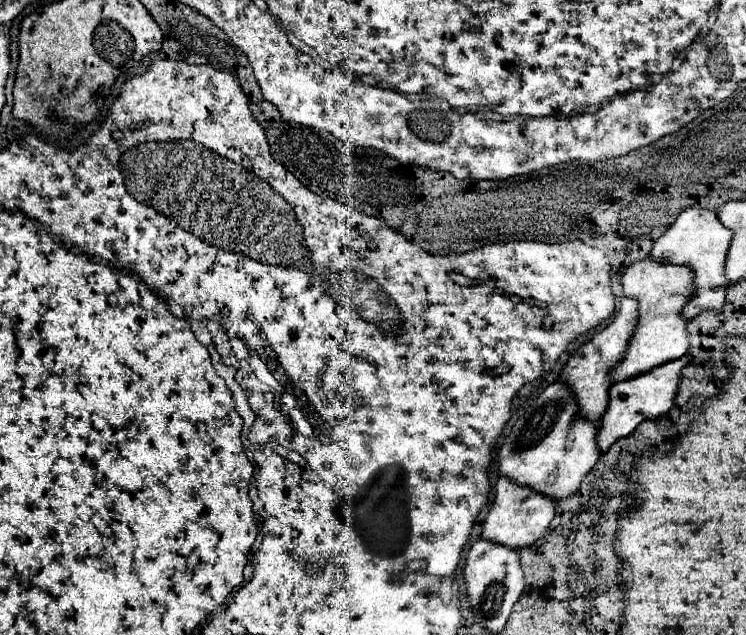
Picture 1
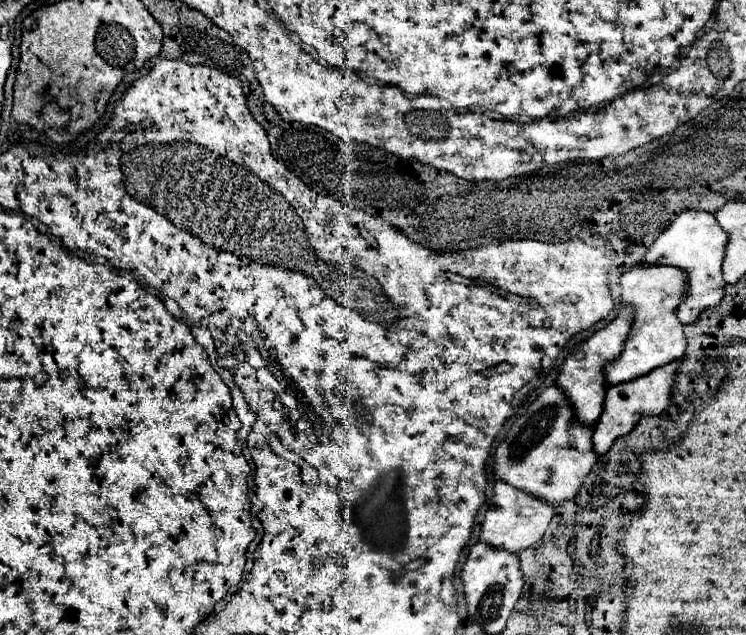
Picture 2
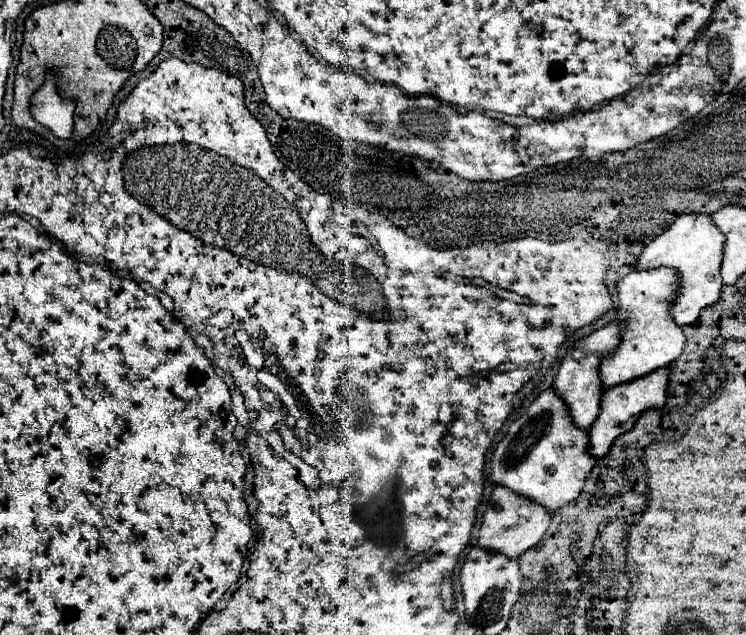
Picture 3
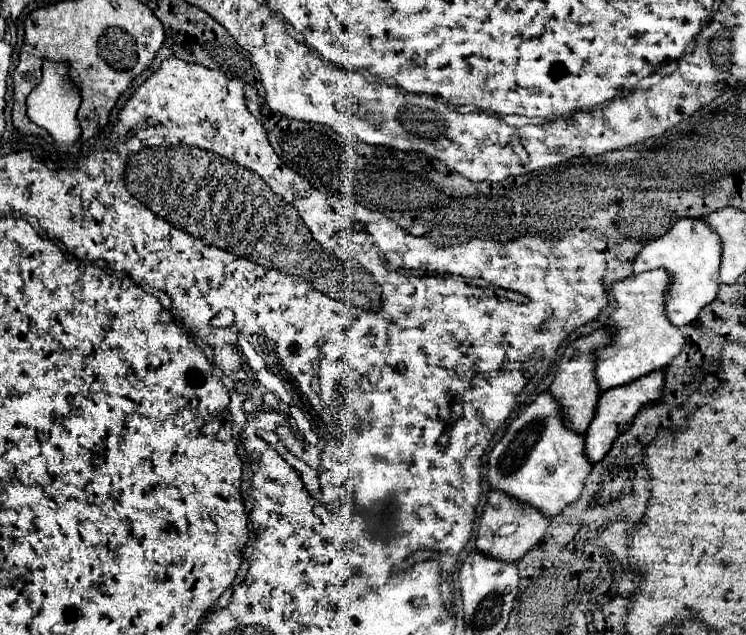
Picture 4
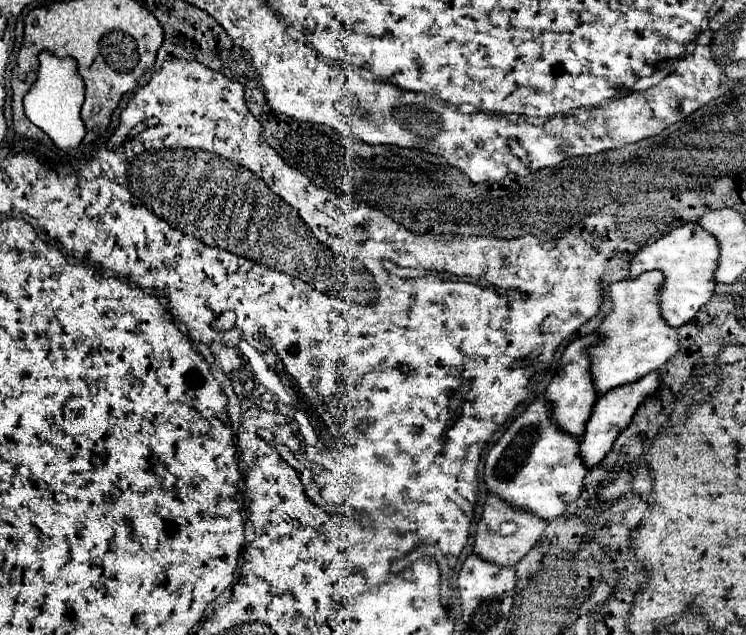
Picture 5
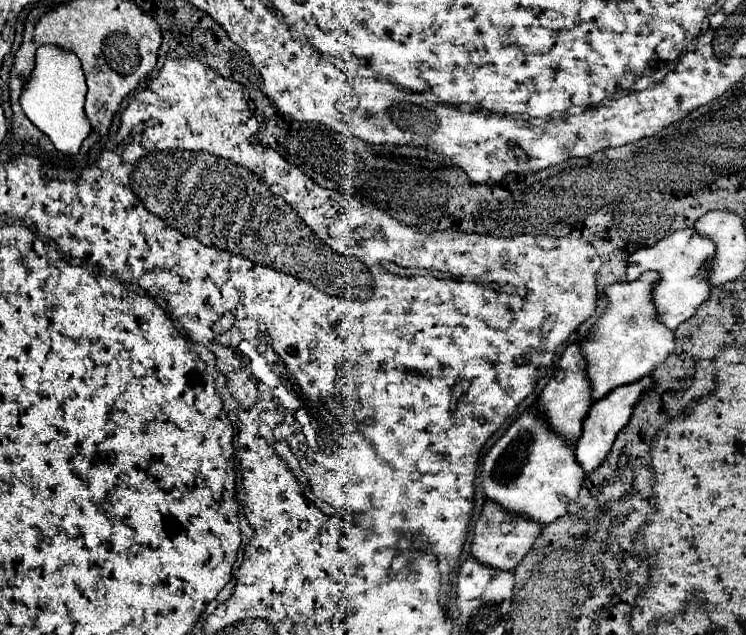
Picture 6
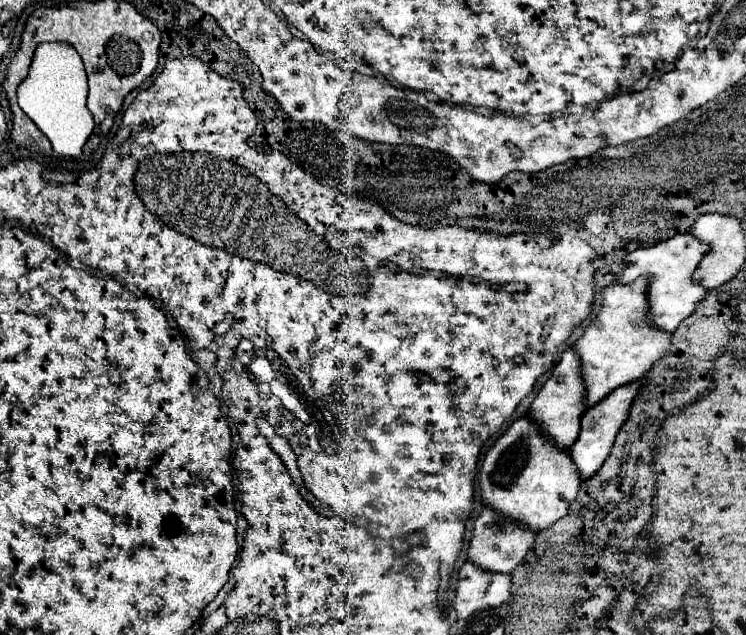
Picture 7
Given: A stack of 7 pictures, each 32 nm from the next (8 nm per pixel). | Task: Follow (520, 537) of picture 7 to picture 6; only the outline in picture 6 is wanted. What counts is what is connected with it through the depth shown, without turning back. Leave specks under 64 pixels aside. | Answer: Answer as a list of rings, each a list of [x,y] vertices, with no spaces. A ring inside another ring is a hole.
[[[488,500],[484,504],[482,516],[478,518],[476,528],[474,528],[470,556],[476,556],[476,560],[480,560],[480,564],[492,564],[492,568],[504,568],[506,572],[512,572],[516,568],[516,564],[530,552],[540,530],[542,528],[538,524],[532,524],[530,520],[520,518],[520,516],[512,516]],[[506,520],[510,520],[510,532],[502,532],[502,524]]]

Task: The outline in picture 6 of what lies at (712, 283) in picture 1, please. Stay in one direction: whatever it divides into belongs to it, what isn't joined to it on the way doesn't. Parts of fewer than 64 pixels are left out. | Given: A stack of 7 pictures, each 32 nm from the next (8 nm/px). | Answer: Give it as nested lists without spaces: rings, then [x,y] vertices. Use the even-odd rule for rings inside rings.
[[[694,228],[678,230],[678,232],[662,238],[654,246],[632,252],[626,258],[628,268],[626,268],[624,282],[636,280],[644,272],[658,272],[660,280],[654,284],[654,292],[652,292],[652,300],[656,304],[656,314],[658,314],[658,320],[666,328],[676,330],[680,326],[680,322],[688,320],[710,294],[710,286],[708,286],[706,274],[704,274],[704,264],[712,256],[714,256],[714,244],[708,238],[698,236],[694,232]]]

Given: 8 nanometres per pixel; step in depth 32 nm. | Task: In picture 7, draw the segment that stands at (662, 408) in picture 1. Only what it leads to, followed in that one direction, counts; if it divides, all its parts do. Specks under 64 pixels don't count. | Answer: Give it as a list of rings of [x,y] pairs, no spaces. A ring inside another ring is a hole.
[[[632,382],[632,384],[624,384],[620,388],[616,388],[610,396],[606,396],[600,404],[588,408],[584,414],[582,414],[582,422],[580,422],[580,436],[576,438],[576,442],[570,446],[570,458],[572,462],[576,464],[578,468],[578,474],[582,480],[588,480],[592,478],[604,464],[604,460],[608,458],[610,450],[612,450],[612,444],[614,444],[614,438],[620,430],[620,426],[626,422],[628,418],[628,410],[630,410],[630,404],[636,396],[640,388],[640,382]]]

